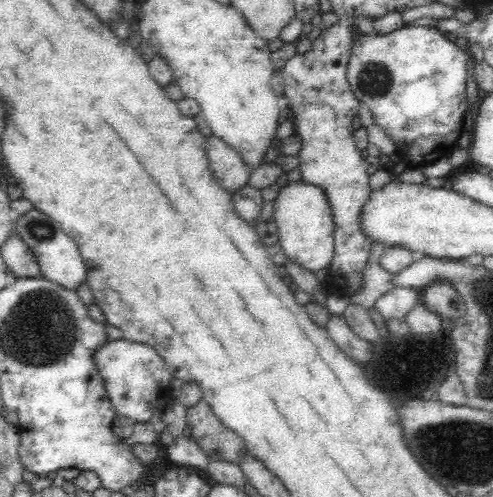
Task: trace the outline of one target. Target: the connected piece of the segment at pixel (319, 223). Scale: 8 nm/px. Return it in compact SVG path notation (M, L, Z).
M289 182L273 200L273 217L279 242L290 261L314 272L330 268L334 254L334 221L326 193L320 186L304 182Z

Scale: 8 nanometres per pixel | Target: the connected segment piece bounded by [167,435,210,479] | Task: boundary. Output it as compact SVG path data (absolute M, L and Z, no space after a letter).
M177 436L167 447L169 464L192 467L210 479L207 472L208 455L192 437Z

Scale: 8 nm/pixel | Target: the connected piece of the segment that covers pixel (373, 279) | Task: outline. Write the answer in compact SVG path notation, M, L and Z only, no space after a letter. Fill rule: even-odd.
M373 242L370 254L362 272L362 288L357 294L351 295L349 304L361 305L364 309L374 306L375 301L388 290L392 289L392 273L380 266L379 258L385 249L384 244Z

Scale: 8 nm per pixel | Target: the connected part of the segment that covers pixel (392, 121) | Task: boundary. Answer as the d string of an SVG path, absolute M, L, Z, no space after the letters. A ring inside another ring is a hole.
M405 25L388 34L357 34L346 77L356 99L372 113L374 122L397 147L406 167L425 167L449 156L457 147L467 112L467 58L465 52L435 26Z

